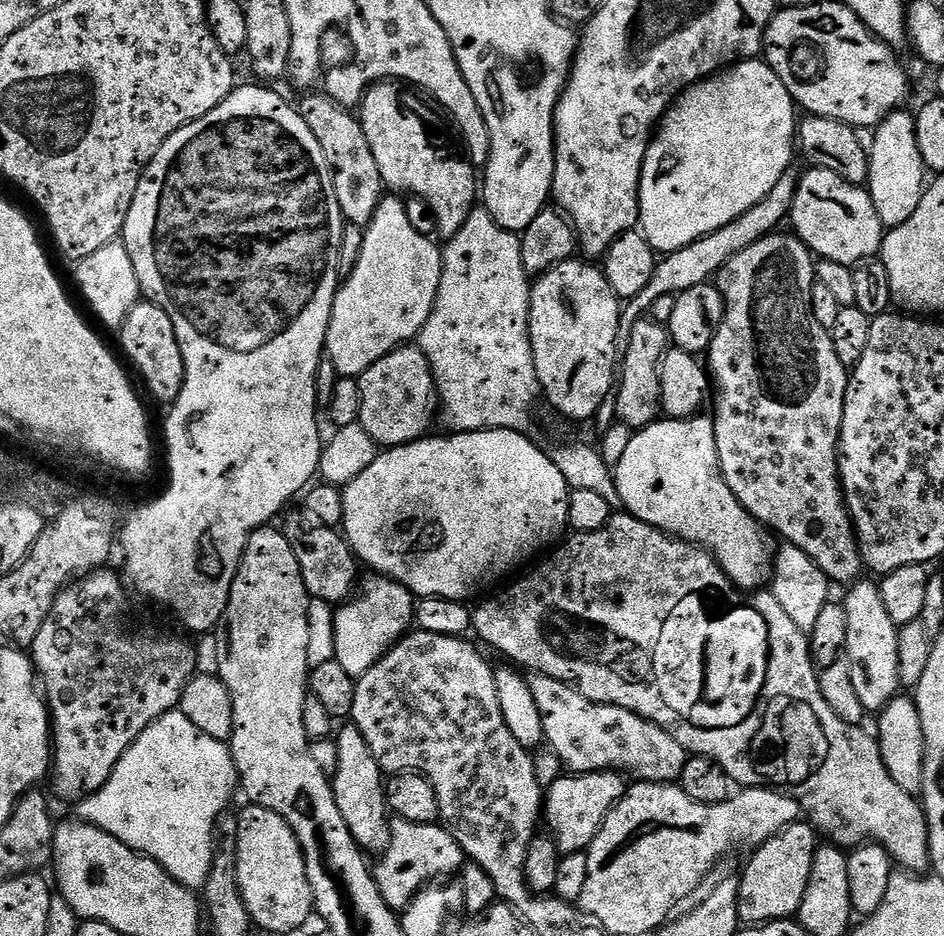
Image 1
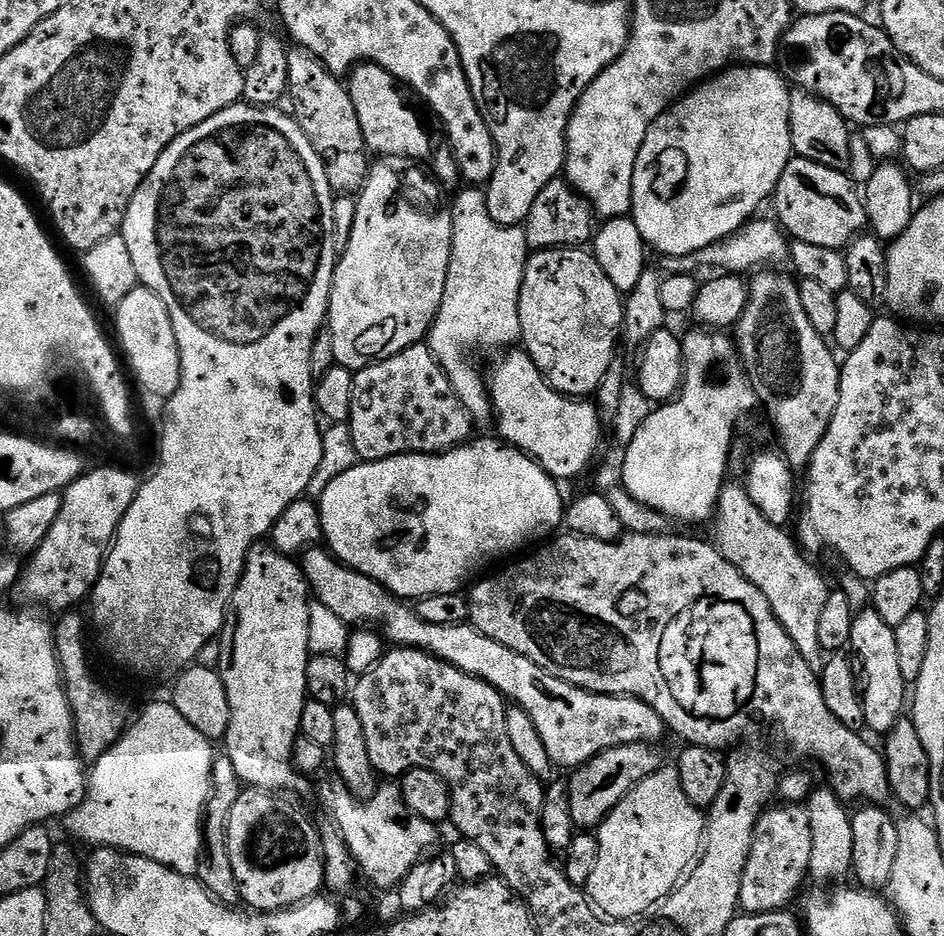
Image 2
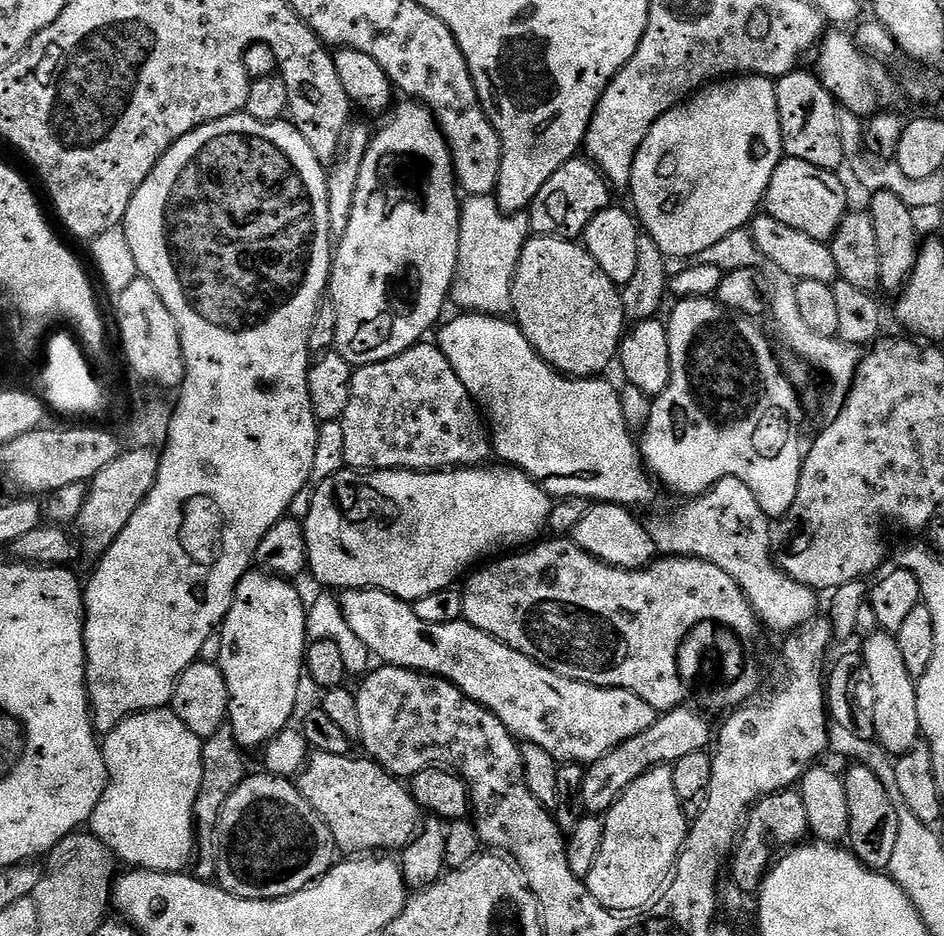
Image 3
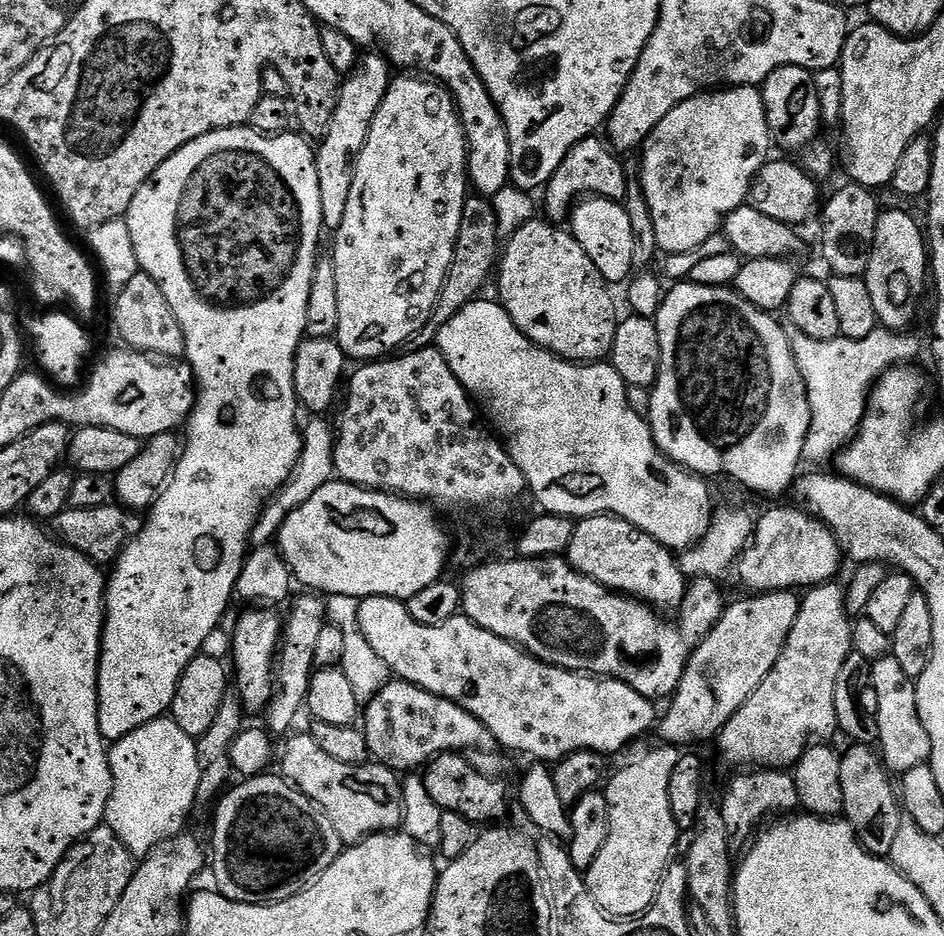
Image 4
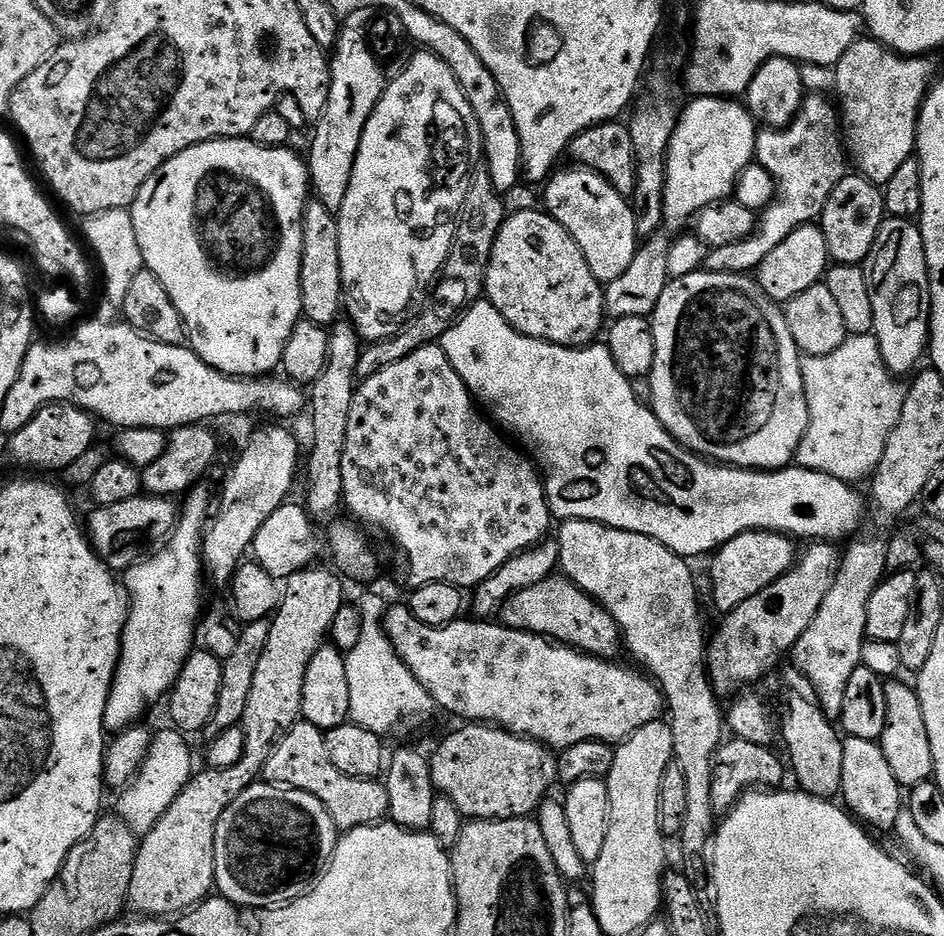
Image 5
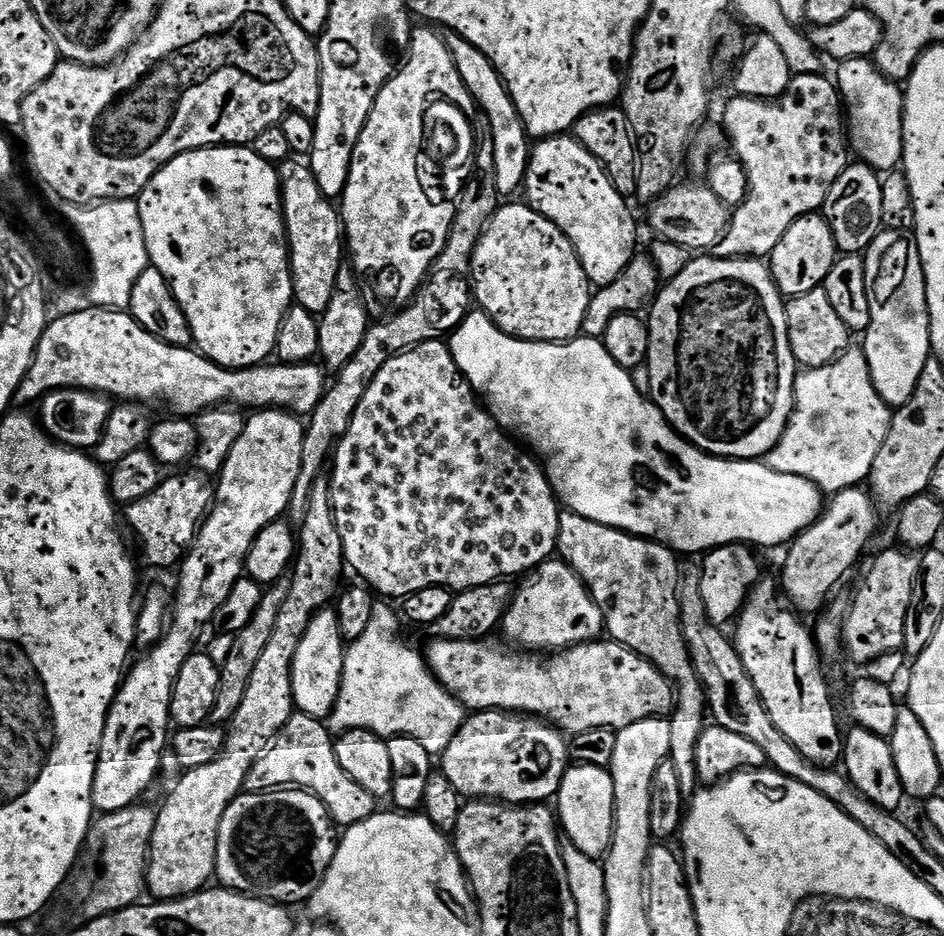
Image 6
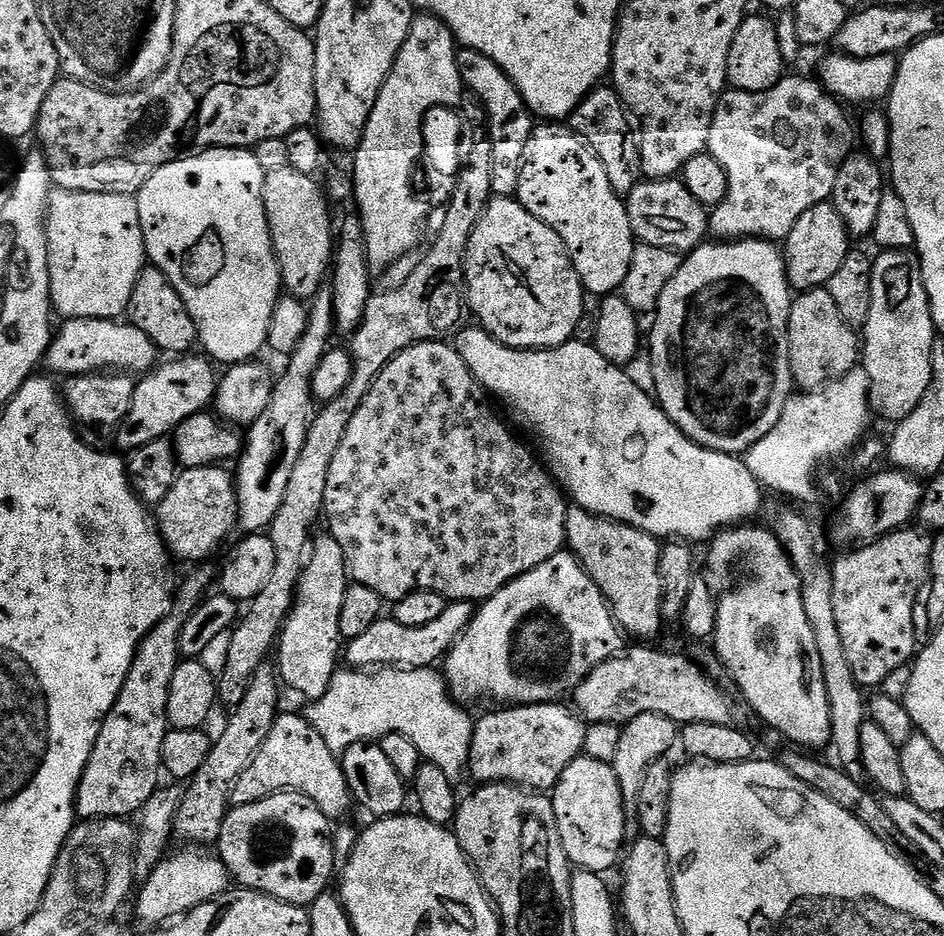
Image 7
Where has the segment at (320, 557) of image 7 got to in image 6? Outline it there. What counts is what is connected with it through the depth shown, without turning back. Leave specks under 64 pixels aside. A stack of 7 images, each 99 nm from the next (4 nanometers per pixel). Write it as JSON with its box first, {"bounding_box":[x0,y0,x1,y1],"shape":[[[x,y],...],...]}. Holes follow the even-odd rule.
{"bounding_box":[292,607,346,721],"shape":[[[335,607],[323,608],[306,626],[302,642],[298,642],[298,654],[294,654],[292,667],[292,702],[296,712],[315,720],[327,721],[338,702],[342,690],[342,666],[346,641],[340,634]]]}

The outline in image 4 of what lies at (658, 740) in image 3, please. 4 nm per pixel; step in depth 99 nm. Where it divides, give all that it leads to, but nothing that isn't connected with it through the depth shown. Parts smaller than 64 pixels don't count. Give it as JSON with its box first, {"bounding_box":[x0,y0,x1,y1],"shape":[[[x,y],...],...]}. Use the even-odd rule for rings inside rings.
{"bounding_box":[658,590,801,746],"shape":[[[792,590],[778,592],[762,592],[747,597],[749,600],[736,600],[725,607],[720,621],[711,625],[700,645],[691,649],[687,664],[684,665],[684,673],[680,679],[680,685],[676,687],[670,703],[667,705],[668,713],[663,713],[658,724],[660,736],[665,745],[685,746],[684,744],[696,744],[699,740],[708,740],[719,737],[720,731],[742,710],[746,698],[762,686],[766,674],[774,670],[774,662],[778,662],[778,654],[786,646],[786,638],[790,638],[790,630],[794,630],[794,622],[800,613],[801,597]]]}

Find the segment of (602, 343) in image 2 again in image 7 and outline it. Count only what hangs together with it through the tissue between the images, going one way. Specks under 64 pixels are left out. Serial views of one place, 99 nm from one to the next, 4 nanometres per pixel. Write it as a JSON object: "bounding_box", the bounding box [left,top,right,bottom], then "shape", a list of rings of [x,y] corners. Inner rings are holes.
{"bounding_box":[464,198,586,350],"shape":[[[494,198],[470,234],[464,255],[466,304],[477,316],[479,327],[499,344],[525,350],[561,348],[573,339],[575,326],[586,316],[586,293],[572,265],[570,254],[558,234],[546,222],[534,218],[515,198]]]}

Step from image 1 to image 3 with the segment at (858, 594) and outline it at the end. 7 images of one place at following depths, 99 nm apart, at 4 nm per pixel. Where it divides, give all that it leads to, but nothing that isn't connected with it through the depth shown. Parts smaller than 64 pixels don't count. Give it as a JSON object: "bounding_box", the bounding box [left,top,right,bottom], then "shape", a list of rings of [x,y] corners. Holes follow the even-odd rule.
{"bounding_box":[862,630,922,757],"shape":[[[877,630],[863,643],[862,668],[865,673],[868,671],[868,680],[872,683],[870,715],[874,722],[876,739],[892,757],[905,756],[922,740],[916,697],[917,681],[910,674],[910,670],[906,670],[906,662],[902,659],[902,650],[898,650],[895,635]]]}

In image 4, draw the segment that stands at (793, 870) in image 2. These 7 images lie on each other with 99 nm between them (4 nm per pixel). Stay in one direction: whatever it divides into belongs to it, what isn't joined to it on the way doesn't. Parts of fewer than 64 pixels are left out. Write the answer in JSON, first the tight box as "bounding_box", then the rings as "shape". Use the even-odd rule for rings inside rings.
{"bounding_box":[720,768,800,845],"shape":[[[760,768],[759,770],[741,772],[744,773],[729,782],[728,789],[724,792],[724,800],[722,799],[720,804],[720,813],[726,822],[733,845],[744,843],[747,845],[757,831],[756,823],[759,820],[765,819],[764,821],[767,821],[769,818],[780,818],[785,814],[795,813],[800,808],[796,777],[791,771],[778,768]]]}

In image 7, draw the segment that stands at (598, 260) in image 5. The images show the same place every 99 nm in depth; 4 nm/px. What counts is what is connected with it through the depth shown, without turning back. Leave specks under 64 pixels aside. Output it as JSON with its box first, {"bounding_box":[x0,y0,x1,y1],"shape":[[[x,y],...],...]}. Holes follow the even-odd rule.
{"bounding_box":[515,122,638,298],"shape":[[[560,122],[533,127],[515,199],[562,238],[585,293],[603,298],[621,291],[638,241],[632,235],[627,203],[610,186],[598,154],[577,132]]]}

